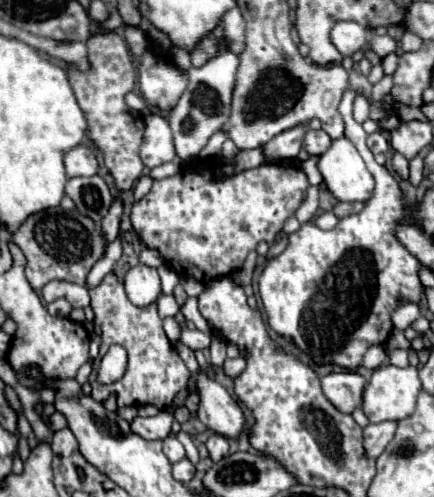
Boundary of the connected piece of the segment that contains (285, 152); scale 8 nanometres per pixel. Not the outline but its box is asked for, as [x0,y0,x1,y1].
[264,126,304,164]

